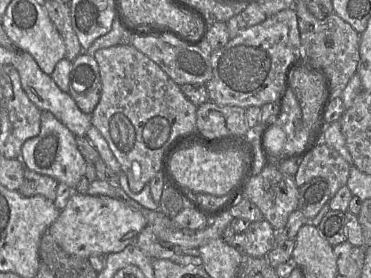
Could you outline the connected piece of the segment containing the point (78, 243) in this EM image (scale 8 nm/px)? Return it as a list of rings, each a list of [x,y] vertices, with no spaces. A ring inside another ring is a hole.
[[[73,192],[48,232],[67,253],[88,258],[93,254],[117,253],[135,244],[138,234],[146,225],[146,219],[139,211],[115,198]]]

